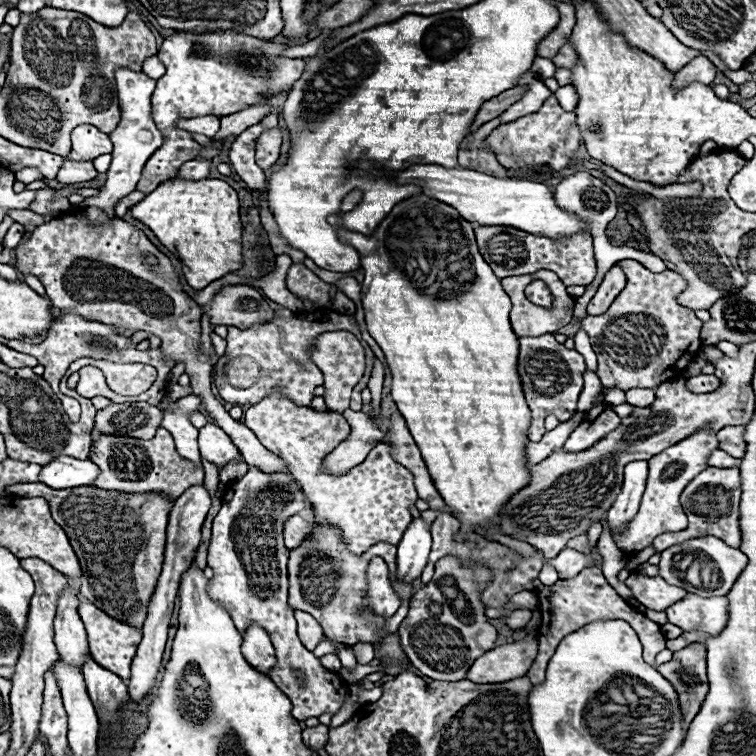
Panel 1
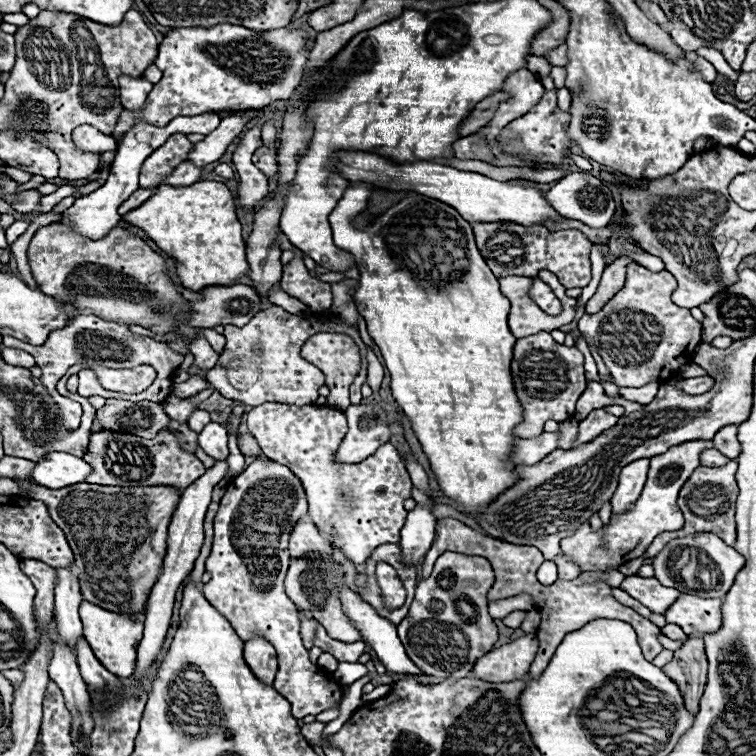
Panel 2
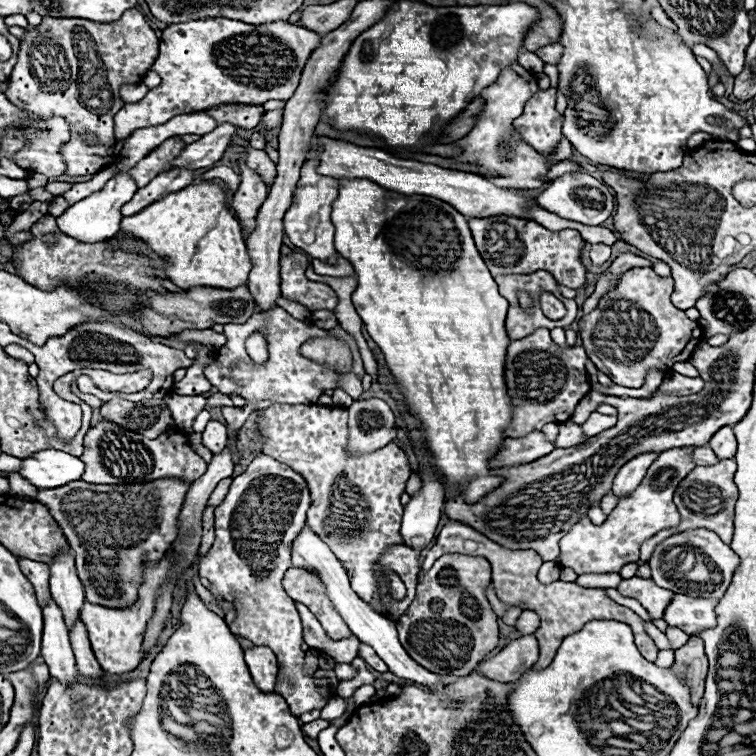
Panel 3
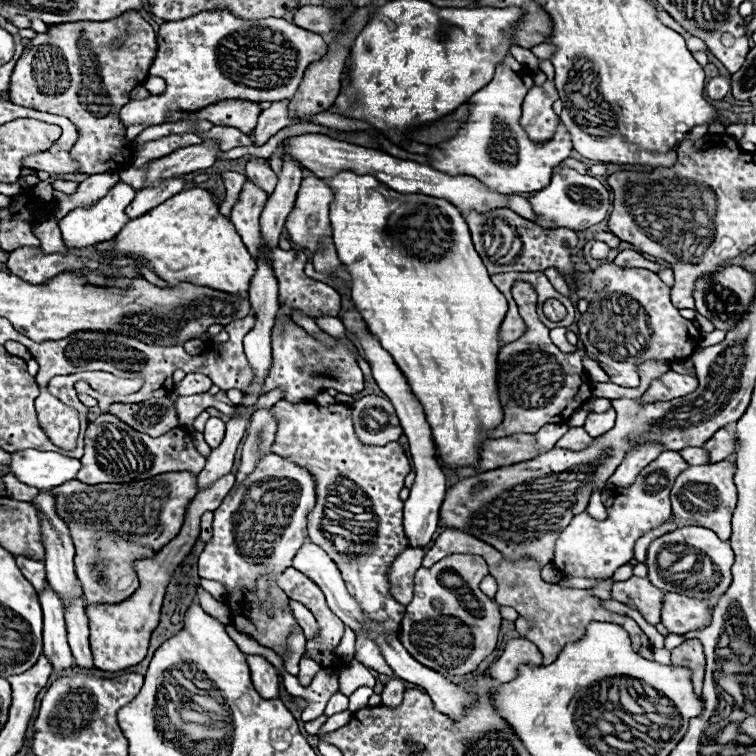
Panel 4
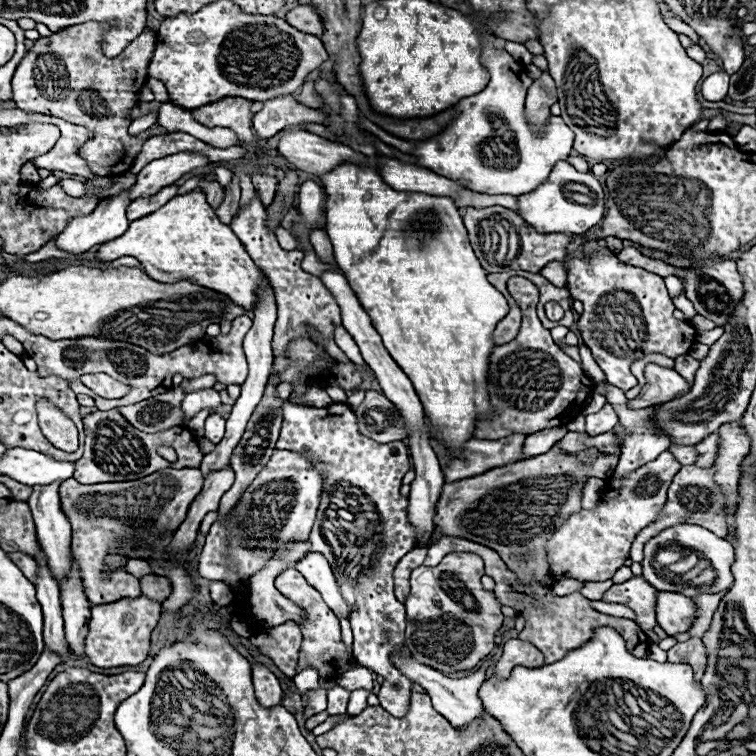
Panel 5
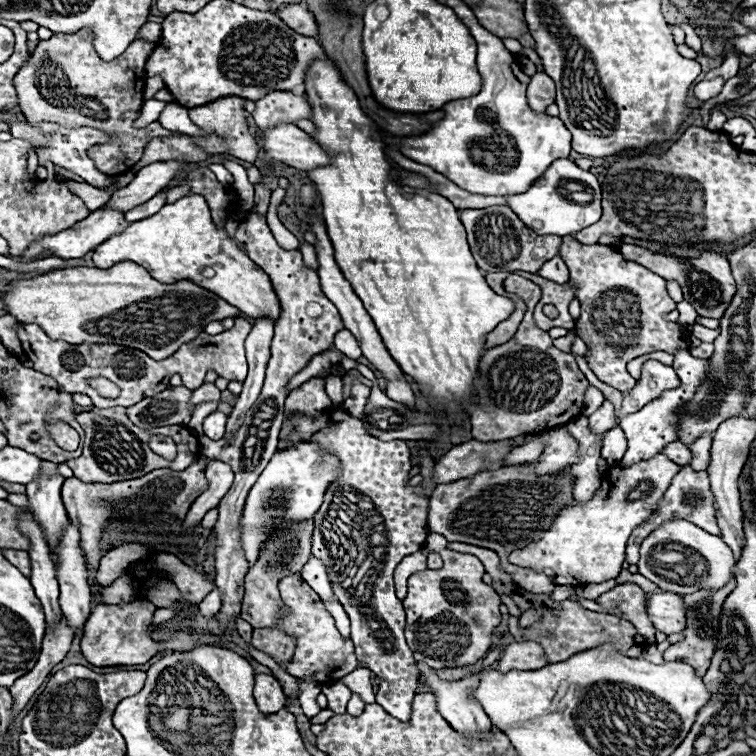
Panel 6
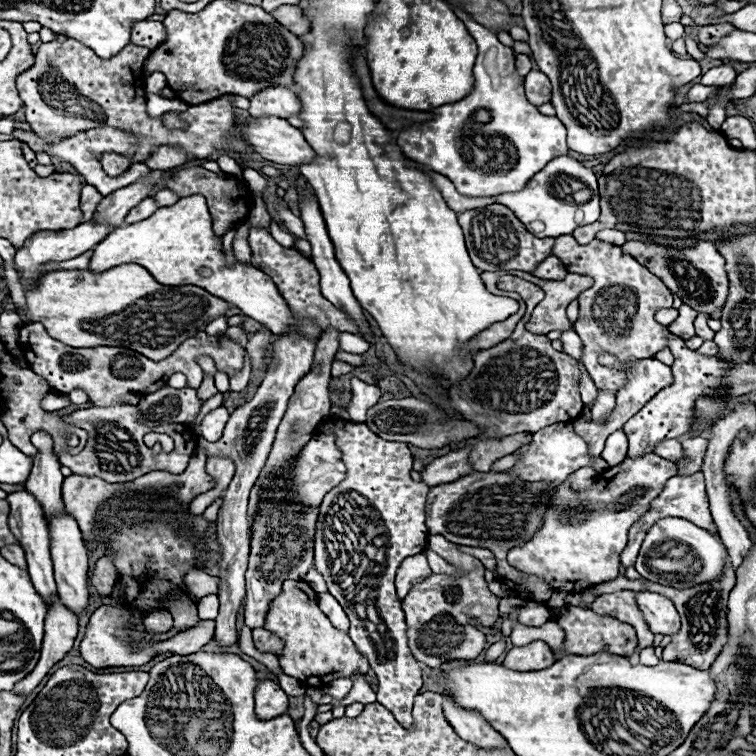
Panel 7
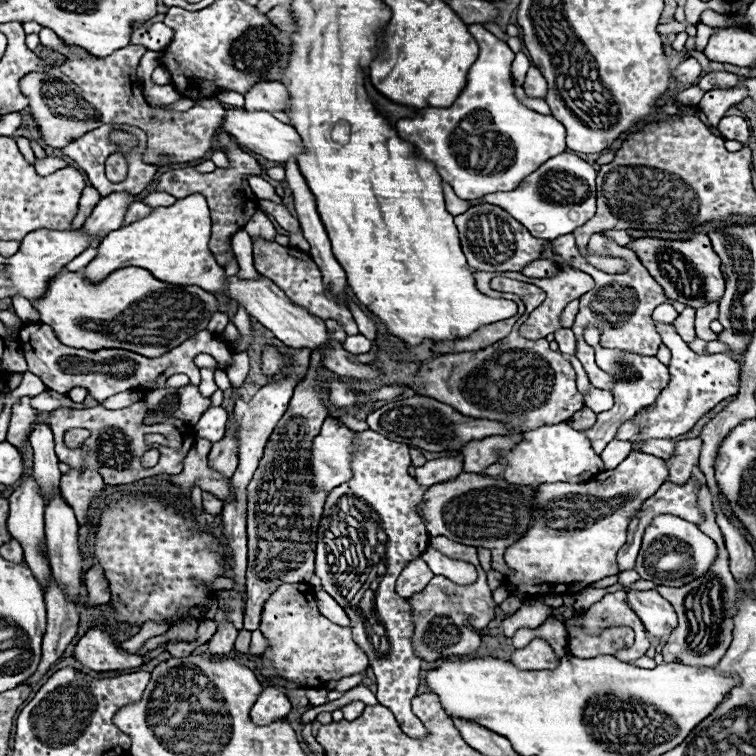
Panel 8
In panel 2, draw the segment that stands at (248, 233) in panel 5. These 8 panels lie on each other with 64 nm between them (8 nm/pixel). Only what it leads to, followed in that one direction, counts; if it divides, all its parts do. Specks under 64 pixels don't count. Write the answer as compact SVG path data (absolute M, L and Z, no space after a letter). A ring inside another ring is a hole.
M240 140L232 154L232 162L240 176L238 202L242 208L254 206L268 194L268 178L252 164L252 154L258 146L262 146L262 140ZM292 258L282 274L282 288L302 300L306 306L310 306L312 310L324 310L332 306L332 292L330 292L330 284L320 282L318 278L310 276L308 268L304 266L302 258Z

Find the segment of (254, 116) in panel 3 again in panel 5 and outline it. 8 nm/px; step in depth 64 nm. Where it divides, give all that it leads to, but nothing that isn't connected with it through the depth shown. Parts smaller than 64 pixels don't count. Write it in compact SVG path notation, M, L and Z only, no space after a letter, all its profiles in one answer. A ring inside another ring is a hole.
M224 98L216 104L208 104L198 110L192 110L192 116L194 116L194 120L198 120L200 124L204 124L208 128L214 128L214 126L232 128L240 138L240 146L250 148L246 158L254 158L254 150L258 148L258 142L252 132L254 112L252 112L250 100Z

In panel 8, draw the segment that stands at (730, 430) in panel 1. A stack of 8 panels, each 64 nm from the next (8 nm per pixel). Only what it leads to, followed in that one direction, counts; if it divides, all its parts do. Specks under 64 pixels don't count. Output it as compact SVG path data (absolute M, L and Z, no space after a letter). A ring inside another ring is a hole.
M688 438L688 440L678 442L678 454L674 454L674 458L666 460L666 464L670 466L668 480L670 482L686 482L686 478L690 478L692 470L698 466L700 450L702 450L700 438Z

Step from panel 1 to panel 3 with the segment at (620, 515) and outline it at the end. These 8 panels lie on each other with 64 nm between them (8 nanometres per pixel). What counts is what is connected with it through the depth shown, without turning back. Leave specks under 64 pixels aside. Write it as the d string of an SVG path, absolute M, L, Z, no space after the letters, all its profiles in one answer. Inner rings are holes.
M642 454L638 458L632 458L630 462L626 462L626 466L622 466L622 470L616 474L614 486L612 486L612 492L618 500L628 498L640 486L650 462L654 462L656 456L658 454Z

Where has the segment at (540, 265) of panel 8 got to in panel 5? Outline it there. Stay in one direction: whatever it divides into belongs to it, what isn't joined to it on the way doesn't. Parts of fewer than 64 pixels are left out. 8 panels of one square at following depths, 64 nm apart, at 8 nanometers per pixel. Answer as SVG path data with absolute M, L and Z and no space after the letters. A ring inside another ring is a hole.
M558 262L546 266L542 270L542 276L546 276L556 288L564 288L566 286L566 268L562 264L558 264Z

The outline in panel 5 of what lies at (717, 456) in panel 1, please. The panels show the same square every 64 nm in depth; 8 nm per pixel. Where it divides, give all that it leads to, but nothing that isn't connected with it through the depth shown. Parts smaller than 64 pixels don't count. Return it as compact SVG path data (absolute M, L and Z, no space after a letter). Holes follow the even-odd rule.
M670 446L668 448L676 458L678 462L686 464L686 462L696 462L698 460L698 452L694 446Z

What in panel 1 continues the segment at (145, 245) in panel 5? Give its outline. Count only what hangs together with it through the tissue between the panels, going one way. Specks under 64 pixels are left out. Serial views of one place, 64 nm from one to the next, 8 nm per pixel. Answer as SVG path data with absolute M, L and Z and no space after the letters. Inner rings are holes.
M178 178L178 180L162 182L162 186L158 186L154 192L150 192L142 202L132 206L132 216L136 220L144 222L168 250L178 254L178 258L194 272L194 274L184 274L186 282L192 288L202 290L210 282L242 268L242 252L240 252L242 222L240 222L238 210L240 210L238 194L230 184L216 180L216 178L206 178L206 180L196 180L196 182Z

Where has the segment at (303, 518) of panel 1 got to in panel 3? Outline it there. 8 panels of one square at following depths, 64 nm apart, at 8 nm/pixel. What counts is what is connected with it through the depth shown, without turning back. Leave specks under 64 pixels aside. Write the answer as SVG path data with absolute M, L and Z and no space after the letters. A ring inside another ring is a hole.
M306 524L302 528L302 532L296 536L294 544L292 544L292 564L294 566L306 566L308 570L314 570L322 582L326 582L326 590L328 590L328 596L330 600L334 602L334 608L342 614L344 622L350 626L352 634L356 638L360 638L360 642L372 646L376 650L376 654L388 664L388 670L404 680L410 680L414 684L424 684L426 688L430 690L442 690L442 682L440 682L440 676L438 674L432 674L428 672L426 668L418 666L408 654L406 650L402 648L402 644L398 642L398 632L396 632L396 622L388 620L386 616L374 612L374 608L364 602L362 598L358 598L358 594L354 594L354 590L350 588L350 582L348 582L348 574L346 574L346 568L342 566L342 562L332 554L332 550L320 540L318 534L314 534L310 530L310 526Z

